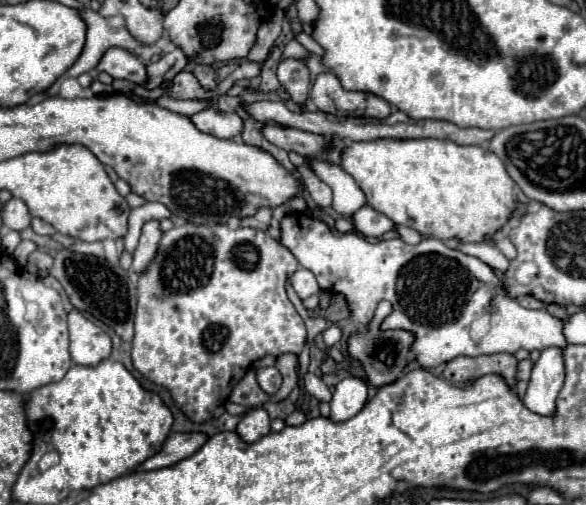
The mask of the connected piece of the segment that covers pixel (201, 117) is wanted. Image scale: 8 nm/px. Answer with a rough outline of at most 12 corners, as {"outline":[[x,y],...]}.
{"outline":[[215,104],[193,114],[197,130],[217,138],[243,132],[237,114]]}

